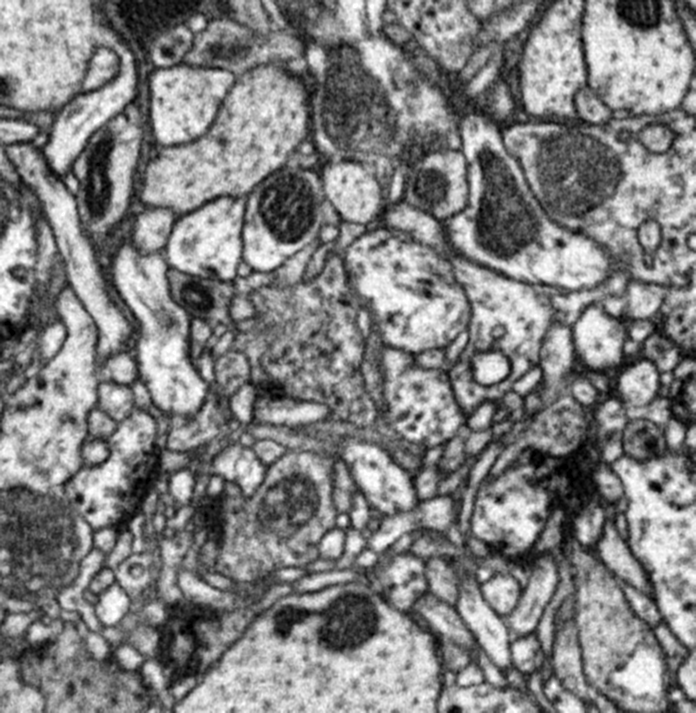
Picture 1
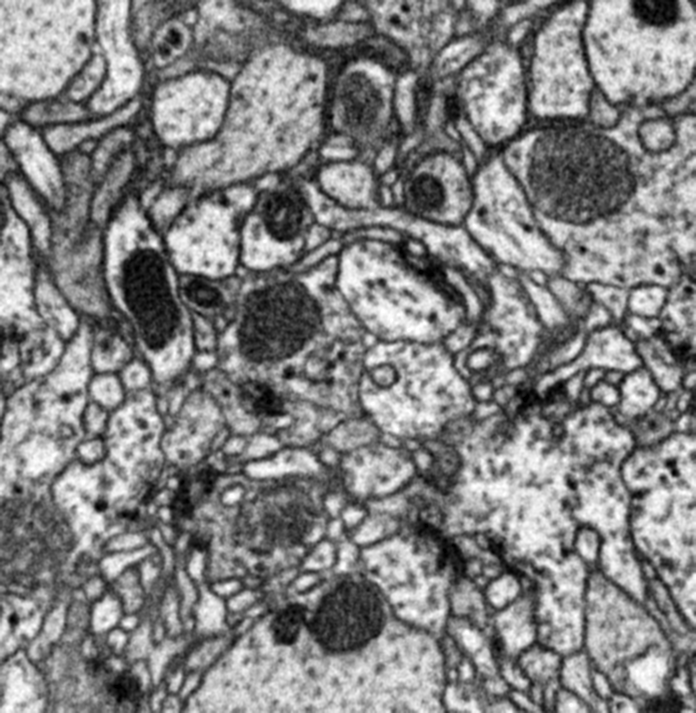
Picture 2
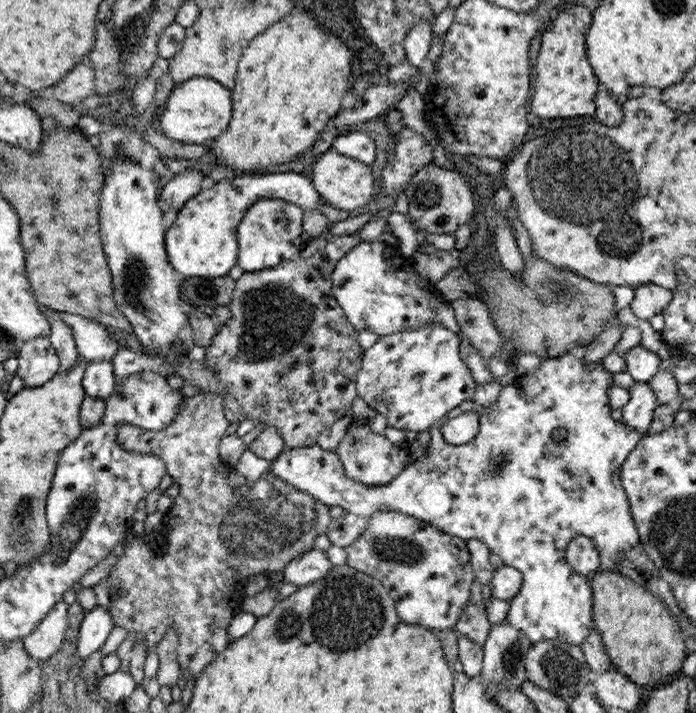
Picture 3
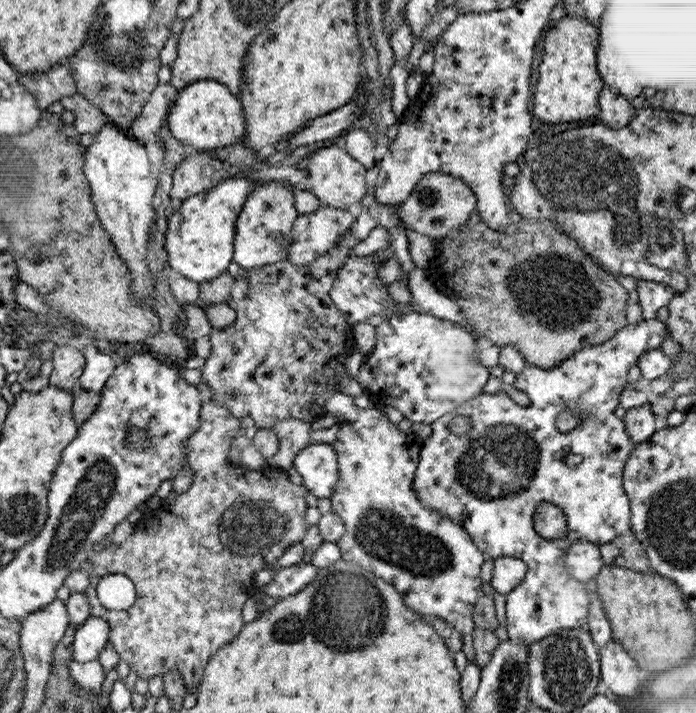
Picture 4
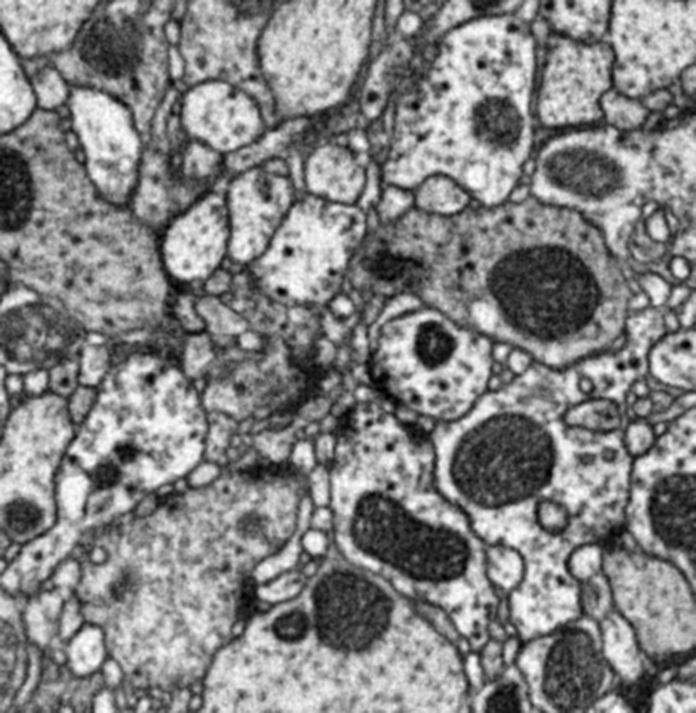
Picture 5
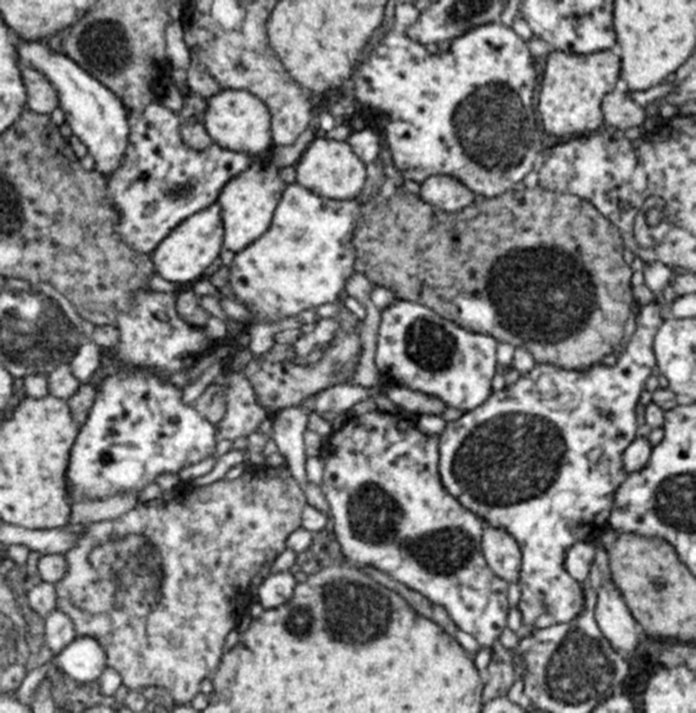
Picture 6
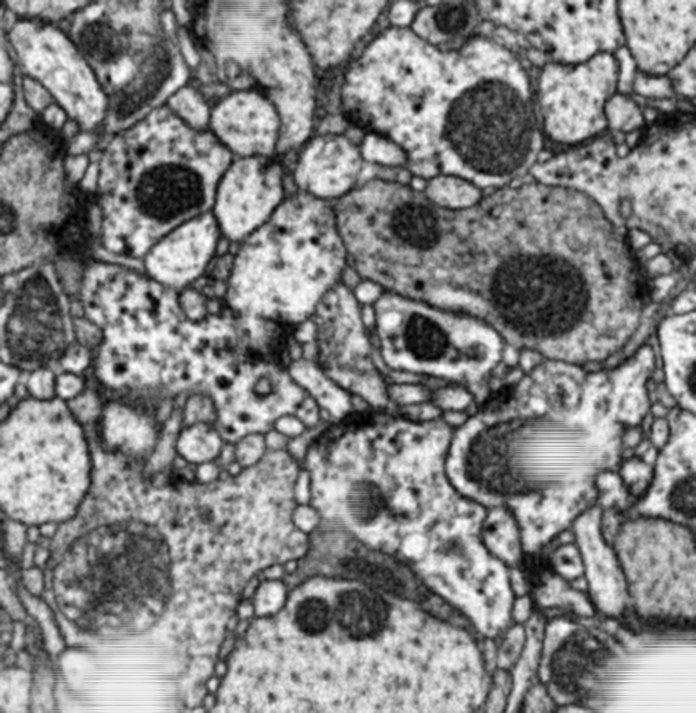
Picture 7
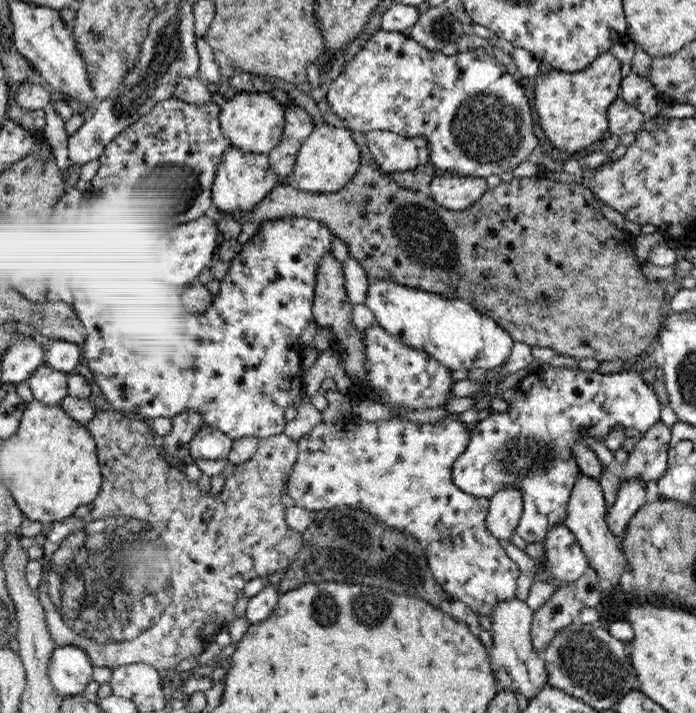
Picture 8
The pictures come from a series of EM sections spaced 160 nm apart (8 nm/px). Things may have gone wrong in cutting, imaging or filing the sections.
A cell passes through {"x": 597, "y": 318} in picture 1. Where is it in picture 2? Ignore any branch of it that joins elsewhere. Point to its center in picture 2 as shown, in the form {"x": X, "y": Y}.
{"x": 611, "y": 348}

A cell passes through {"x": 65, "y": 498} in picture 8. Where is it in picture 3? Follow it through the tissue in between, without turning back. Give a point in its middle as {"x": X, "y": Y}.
{"x": 6, "y": 516}

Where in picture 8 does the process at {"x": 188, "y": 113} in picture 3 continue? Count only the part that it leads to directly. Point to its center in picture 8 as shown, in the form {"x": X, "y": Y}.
{"x": 254, "y": 123}

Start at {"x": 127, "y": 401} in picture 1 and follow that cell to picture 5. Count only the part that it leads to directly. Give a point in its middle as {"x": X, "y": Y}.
{"x": 94, "y": 365}

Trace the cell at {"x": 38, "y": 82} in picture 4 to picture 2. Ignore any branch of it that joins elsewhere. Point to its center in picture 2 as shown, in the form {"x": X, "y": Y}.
{"x": 92, "y": 77}

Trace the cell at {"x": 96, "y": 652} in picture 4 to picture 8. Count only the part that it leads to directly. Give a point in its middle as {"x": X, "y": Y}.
{"x": 71, "y": 673}

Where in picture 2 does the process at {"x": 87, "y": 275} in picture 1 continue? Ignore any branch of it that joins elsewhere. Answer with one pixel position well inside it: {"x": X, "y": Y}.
{"x": 42, "y": 168}

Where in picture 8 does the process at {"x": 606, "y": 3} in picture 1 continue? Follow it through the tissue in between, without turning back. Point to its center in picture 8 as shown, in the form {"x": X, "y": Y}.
{"x": 668, "y": 8}

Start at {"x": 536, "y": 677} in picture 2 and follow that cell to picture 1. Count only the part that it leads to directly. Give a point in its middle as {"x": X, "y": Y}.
{"x": 527, "y": 655}

